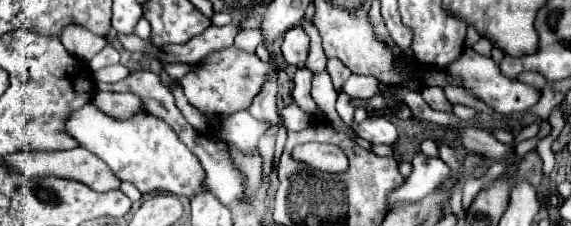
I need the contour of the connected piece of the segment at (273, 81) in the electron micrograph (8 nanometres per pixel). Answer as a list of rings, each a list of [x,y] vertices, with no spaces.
[[[272,71],[268,75],[268,83],[262,87],[262,91],[256,95],[252,105],[248,107],[248,113],[256,119],[266,119],[272,125],[278,123],[278,107],[276,107],[276,93],[278,93],[278,75]]]

